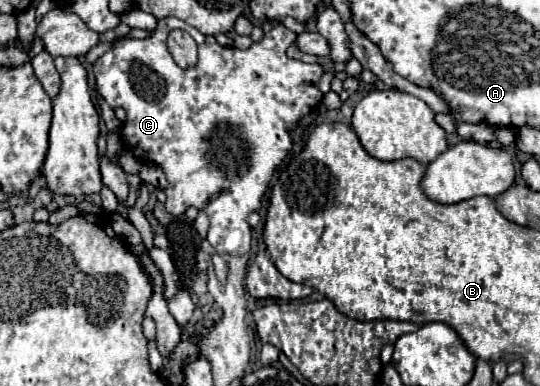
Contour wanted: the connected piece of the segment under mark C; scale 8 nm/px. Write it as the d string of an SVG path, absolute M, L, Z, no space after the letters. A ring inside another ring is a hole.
M166 17L158 21L158 27L150 37L118 39L106 55L94 61L96 91L112 109L126 109L126 123L122 129L124 145L132 147L134 155L138 155L140 161L162 167L168 179L166 211L176 217L182 215L182 211L186 211L186 207L190 205L204 211L208 209L208 203L212 199L212 215L208 215L208 243L218 253L244 255L250 251L252 229L248 225L248 215L262 207L262 199L274 171L292 149L292 133L298 127L298 121L322 101L318 81L324 69L318 63L310 65L286 55L286 49L290 47L290 41L294 41L294 37L296 33L278 23L270 31L266 31L262 41L252 43L252 47L248 49L222 47L214 37L202 35L182 19ZM174 29L188 31L196 41L198 63L194 69L180 69L168 53L166 37ZM222 123L226 123L228 127L238 127L236 145L234 139L218 139L216 135L212 137L212 131L216 131L216 127Z

